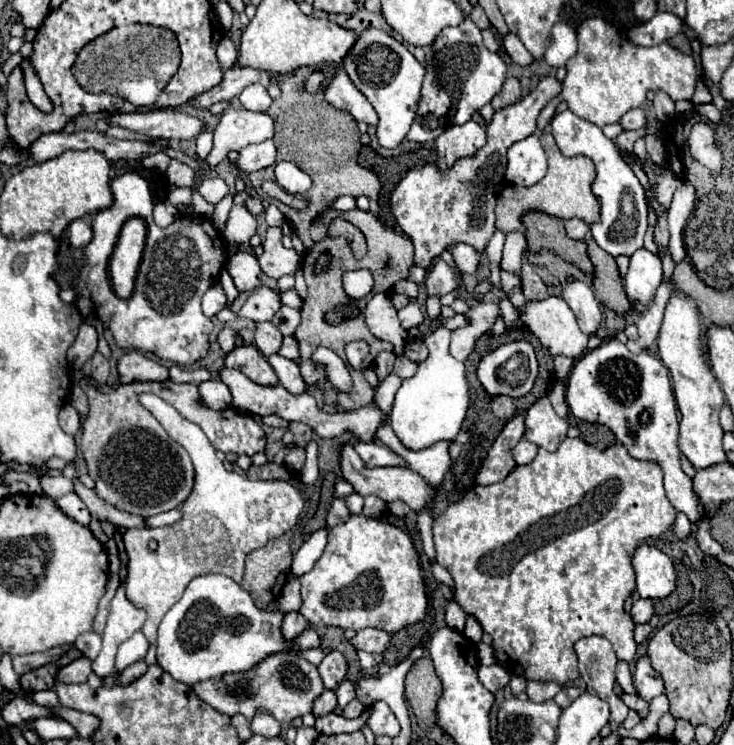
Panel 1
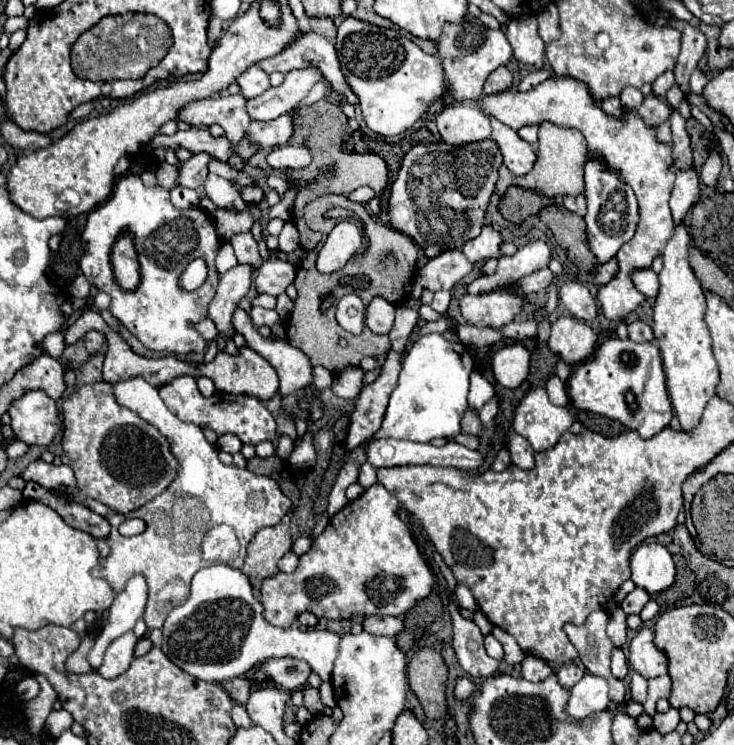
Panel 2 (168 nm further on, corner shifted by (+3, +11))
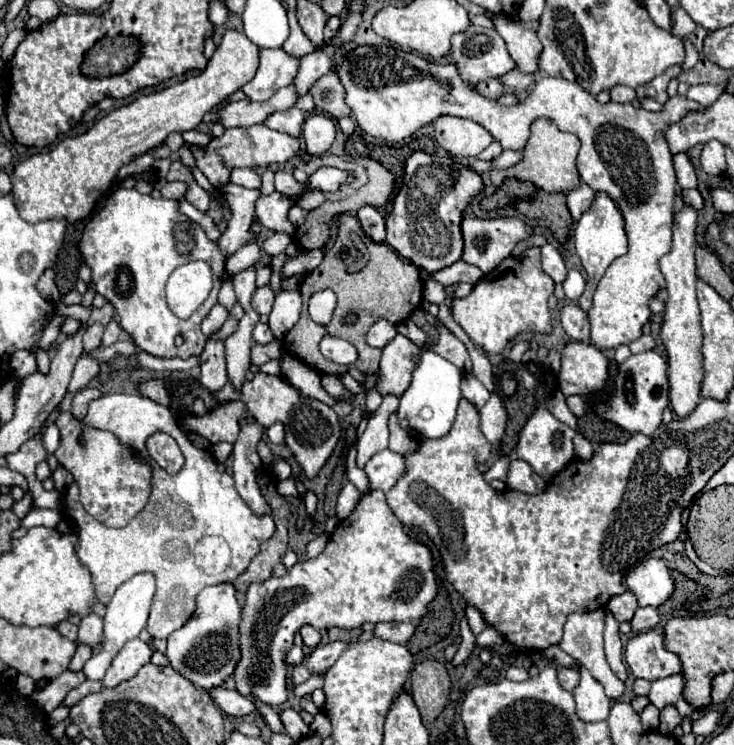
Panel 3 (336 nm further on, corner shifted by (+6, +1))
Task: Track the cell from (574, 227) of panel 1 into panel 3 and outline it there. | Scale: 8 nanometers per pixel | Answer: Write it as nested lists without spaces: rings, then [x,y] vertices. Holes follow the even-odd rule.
[[[582,183],[578,189],[572,189],[566,195],[568,197],[568,209],[570,209],[574,221],[578,221],[582,217],[582,213],[588,211],[588,207],[592,205],[592,195],[594,195],[594,191],[586,183]]]

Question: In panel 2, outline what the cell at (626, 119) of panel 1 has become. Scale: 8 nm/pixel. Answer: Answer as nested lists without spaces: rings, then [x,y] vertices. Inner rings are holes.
[[[623,87],[619,93],[621,105],[627,109],[639,109],[639,105],[643,103],[643,95],[637,87]]]

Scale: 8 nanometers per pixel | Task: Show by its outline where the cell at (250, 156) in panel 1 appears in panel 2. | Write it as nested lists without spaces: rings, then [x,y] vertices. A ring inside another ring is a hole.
[[[287,111],[275,121],[253,121],[247,129],[247,135],[253,143],[261,145],[263,149],[273,149],[285,145],[293,135],[293,113]]]

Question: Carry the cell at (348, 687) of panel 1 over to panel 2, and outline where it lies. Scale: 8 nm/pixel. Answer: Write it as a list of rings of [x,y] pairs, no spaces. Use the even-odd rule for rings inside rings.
[[[211,565],[211,567],[203,567],[201,571],[195,573],[193,583],[191,583],[189,601],[185,601],[183,605],[175,607],[169,613],[169,617],[163,625],[161,649],[177,667],[181,667],[189,675],[193,675],[201,681],[209,681],[209,683],[223,683],[223,681],[241,677],[255,665],[265,663],[267,659],[273,659],[273,657],[303,659],[311,667],[311,671],[321,677],[321,681],[329,681],[335,657],[339,653],[339,635],[331,633],[327,629],[301,631],[299,627],[289,627],[289,629],[273,627],[271,623],[267,623],[263,619],[263,605],[253,597],[247,575],[229,565]]]

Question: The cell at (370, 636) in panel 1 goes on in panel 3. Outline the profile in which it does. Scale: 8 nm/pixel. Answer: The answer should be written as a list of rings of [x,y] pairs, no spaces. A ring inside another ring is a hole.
[[[378,623],[374,627],[376,637],[392,643],[406,643],[412,637],[412,633],[414,633],[412,623]]]

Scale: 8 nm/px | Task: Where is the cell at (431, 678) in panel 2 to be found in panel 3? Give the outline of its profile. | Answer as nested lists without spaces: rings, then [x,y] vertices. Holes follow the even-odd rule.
[[[434,659],[416,663],[410,683],[412,683],[412,699],[422,715],[424,725],[436,721],[436,717],[448,705],[448,695],[452,687],[446,667]]]

